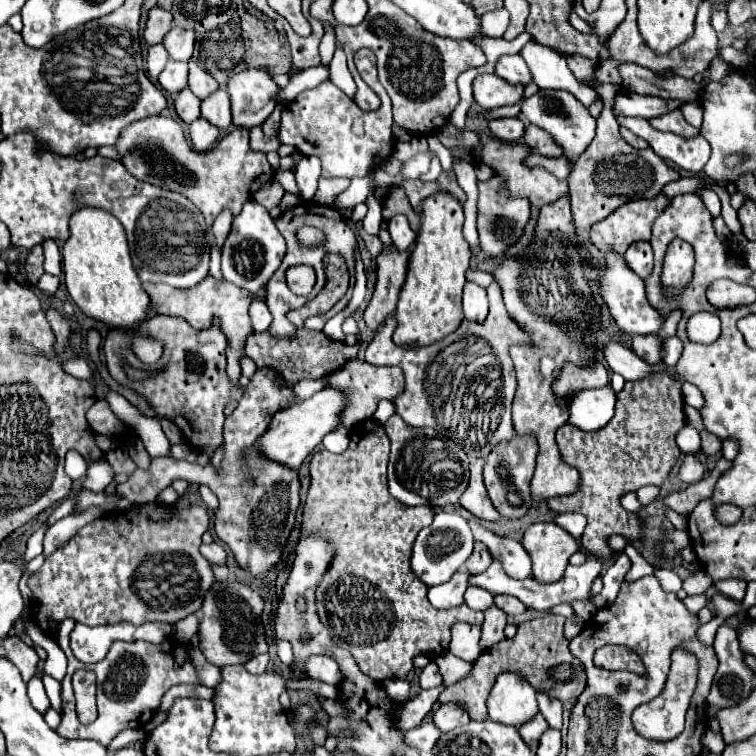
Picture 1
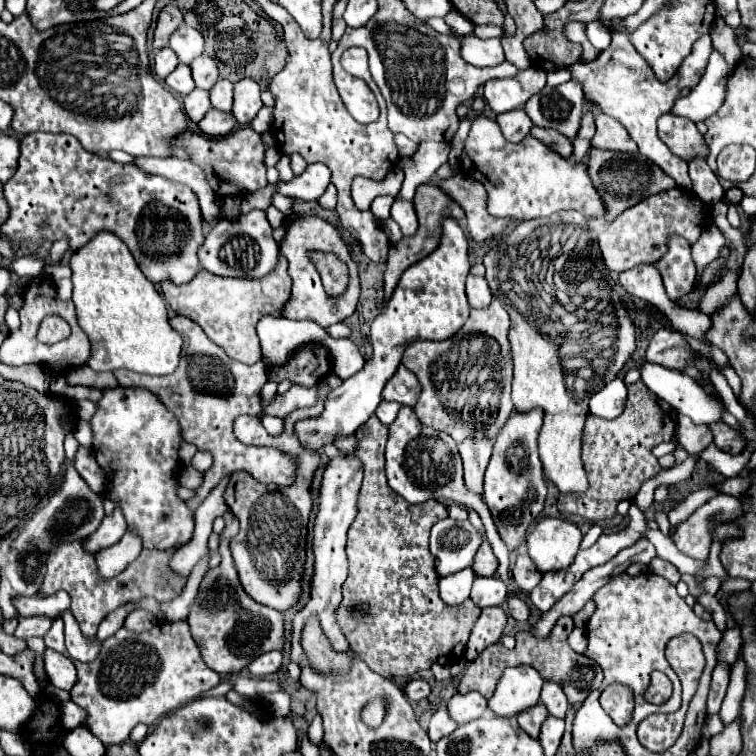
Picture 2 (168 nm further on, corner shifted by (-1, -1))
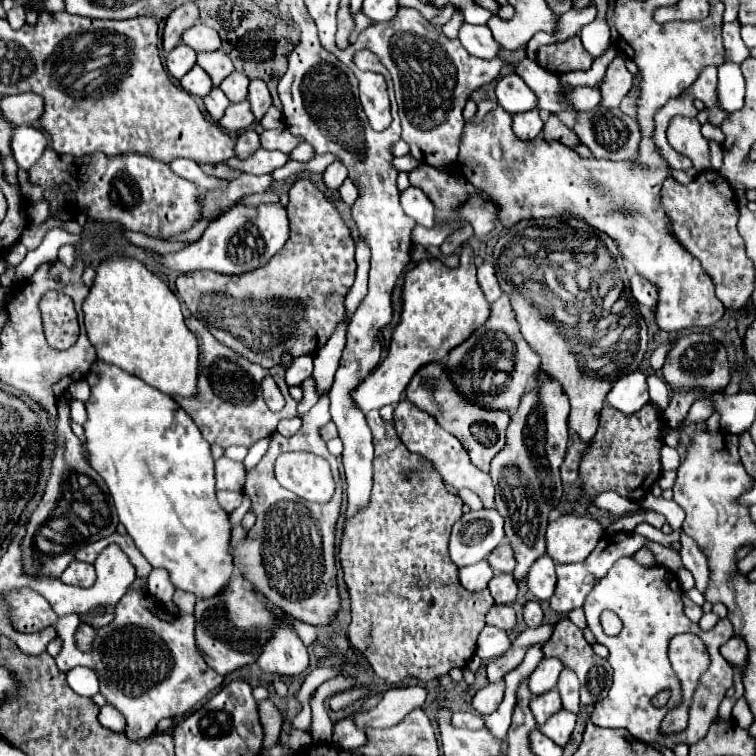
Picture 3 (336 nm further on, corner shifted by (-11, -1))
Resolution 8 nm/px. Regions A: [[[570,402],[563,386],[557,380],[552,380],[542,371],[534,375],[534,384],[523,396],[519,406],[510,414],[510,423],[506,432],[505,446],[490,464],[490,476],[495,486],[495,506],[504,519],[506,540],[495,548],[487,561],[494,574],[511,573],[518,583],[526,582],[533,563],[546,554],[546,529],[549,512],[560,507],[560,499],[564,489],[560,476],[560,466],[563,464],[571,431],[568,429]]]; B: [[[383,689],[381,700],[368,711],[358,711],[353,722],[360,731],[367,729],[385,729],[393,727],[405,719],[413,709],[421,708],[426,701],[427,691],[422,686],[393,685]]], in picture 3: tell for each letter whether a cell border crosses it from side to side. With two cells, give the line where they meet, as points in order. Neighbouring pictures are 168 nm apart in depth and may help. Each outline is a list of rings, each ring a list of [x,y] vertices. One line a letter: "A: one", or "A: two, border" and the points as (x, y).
A: two, border (506, 540), (513, 551), (516, 563), (513, 573)
B: one

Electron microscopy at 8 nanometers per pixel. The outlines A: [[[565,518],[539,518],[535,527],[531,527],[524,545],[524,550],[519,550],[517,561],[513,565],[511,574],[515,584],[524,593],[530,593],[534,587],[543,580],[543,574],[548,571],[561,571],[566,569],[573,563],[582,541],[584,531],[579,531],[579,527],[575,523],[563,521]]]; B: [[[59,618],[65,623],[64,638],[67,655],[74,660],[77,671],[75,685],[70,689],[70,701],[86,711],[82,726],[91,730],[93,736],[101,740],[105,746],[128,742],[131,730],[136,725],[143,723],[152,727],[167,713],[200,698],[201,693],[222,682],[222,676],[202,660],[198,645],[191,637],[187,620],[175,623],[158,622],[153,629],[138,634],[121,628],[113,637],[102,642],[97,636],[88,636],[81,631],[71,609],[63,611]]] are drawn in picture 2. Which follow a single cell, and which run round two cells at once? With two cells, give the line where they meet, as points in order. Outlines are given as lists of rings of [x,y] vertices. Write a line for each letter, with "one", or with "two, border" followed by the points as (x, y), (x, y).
A: two, border (523, 550), (532, 562), (542, 574)
B: two, border (102, 642), (100, 651), (91, 661), (81, 662), (76, 660), (74, 662)

